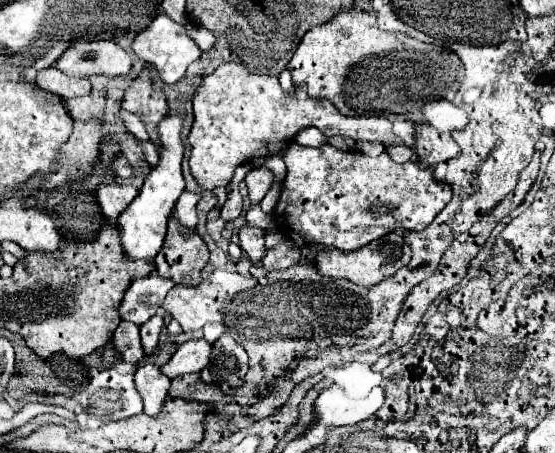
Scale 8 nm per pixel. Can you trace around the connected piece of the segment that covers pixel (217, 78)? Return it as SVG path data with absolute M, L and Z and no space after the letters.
M226 62L204 76L192 104L194 124L188 136L192 146L190 170L196 182L206 190L226 186L240 164L276 154L282 144L292 142L292 138L308 126L316 126L326 136L340 134L352 140L386 144L392 138L392 124L384 116L344 116L330 100L310 98L306 84L294 86L294 92L286 94L278 76L254 74L238 62Z

